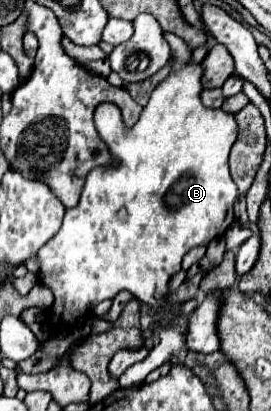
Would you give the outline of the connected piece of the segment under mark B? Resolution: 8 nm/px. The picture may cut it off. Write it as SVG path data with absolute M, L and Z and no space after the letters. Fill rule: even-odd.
M165 33L165 39L171 45L171 73L151 93L137 125L133 129L125 129L121 111L111 103L103 103L95 111L95 127L101 139L107 143L111 155L119 161L117 169L97 167L87 175L79 205L67 209L59 233L37 253L41 263L39 281L47 285L55 295L51 309L51 323L55 327L69 329L79 317L87 315L93 305L105 299L113 299L119 291L133 293L133 297L149 307L151 329L159 337L159 345L151 349L147 359L133 363L119 377L121 387L143 383L145 377L163 363L185 363L189 355L189 349L185 345L187 317L181 313L179 305L167 303L167 325L157 325L157 309L161 309L165 297L169 297L169 281L177 271L181 271L183 255L197 245L209 245L233 223L233 203L237 199L237 185L229 175L227 163L229 151L239 133L237 121L231 113L225 113L223 109L209 109L201 103L203 67L191 63L193 51L189 49L189 45L185 45L185 41L181 41L181 37ZM121 207L127 211L127 219L119 219L117 213Z

